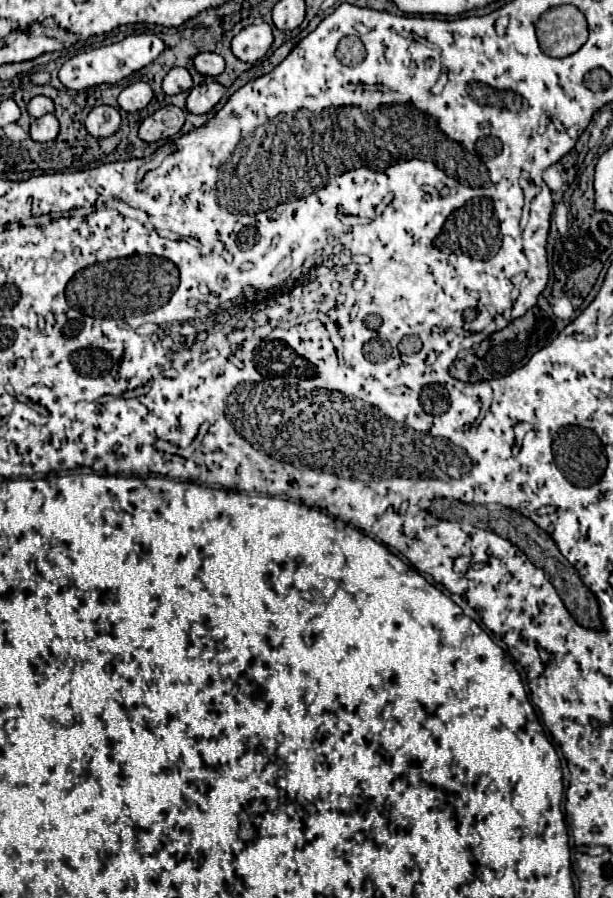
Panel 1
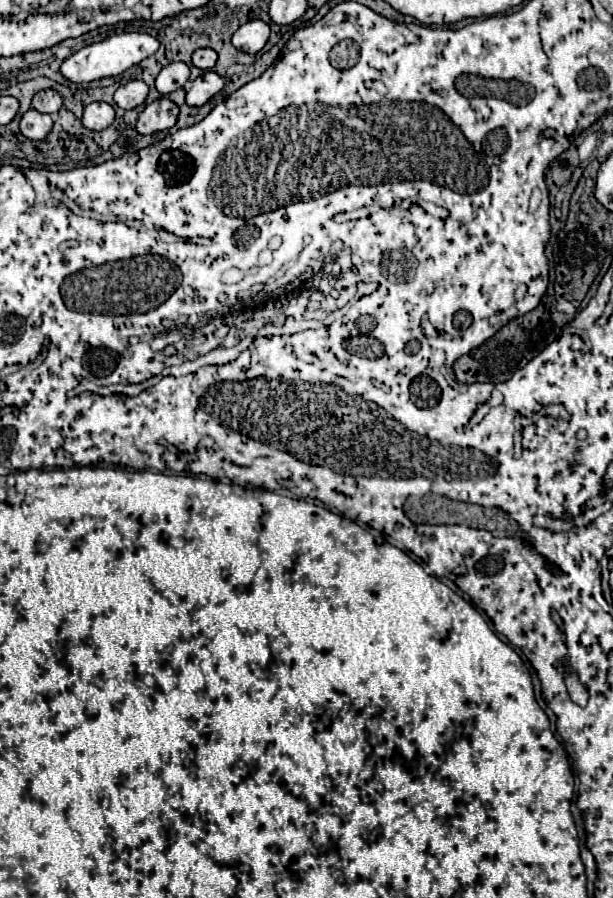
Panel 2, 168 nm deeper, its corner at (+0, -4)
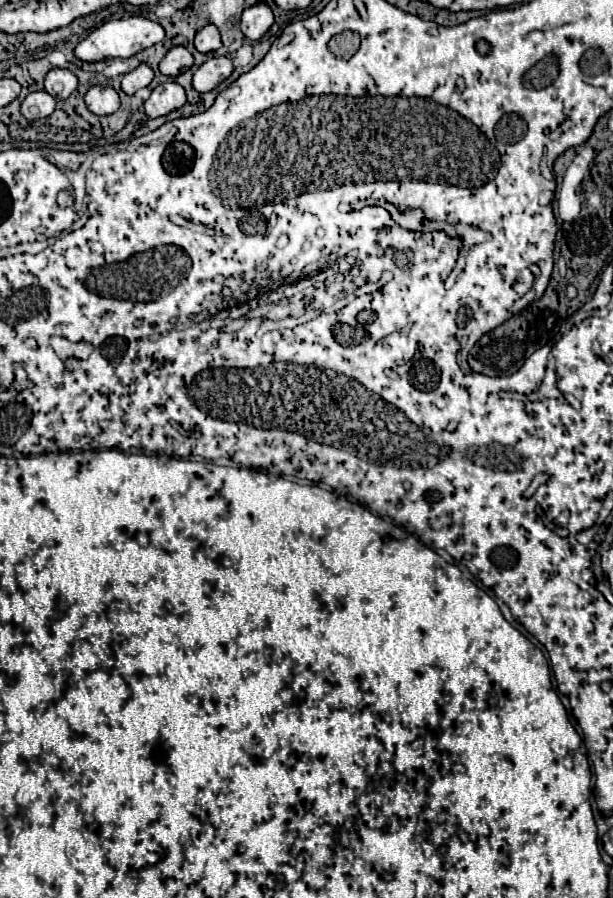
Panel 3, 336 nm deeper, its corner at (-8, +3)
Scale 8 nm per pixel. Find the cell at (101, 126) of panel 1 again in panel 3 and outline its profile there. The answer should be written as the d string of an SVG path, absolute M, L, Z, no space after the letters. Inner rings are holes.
M95 86L85 94L87 108L97 116L109 116L119 110L119 94L113 88Z

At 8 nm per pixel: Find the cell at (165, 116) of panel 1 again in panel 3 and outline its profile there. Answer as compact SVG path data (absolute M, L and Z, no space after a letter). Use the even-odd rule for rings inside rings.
M177 82L159 84L151 96L145 100L145 114L147 118L167 116L173 110L179 110L185 104L185 90Z

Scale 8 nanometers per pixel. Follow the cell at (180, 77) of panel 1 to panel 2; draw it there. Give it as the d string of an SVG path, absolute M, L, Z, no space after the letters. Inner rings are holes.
M175 61L159 71L159 75L155 77L155 87L161 95L167 95L171 91L181 89L187 83L187 79L189 79L189 67L183 61Z

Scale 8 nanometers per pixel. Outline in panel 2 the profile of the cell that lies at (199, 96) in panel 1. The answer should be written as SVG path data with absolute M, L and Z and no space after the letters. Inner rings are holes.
M205 71L191 83L187 91L187 105L201 107L221 89L223 89L223 77L217 75L215 71Z

